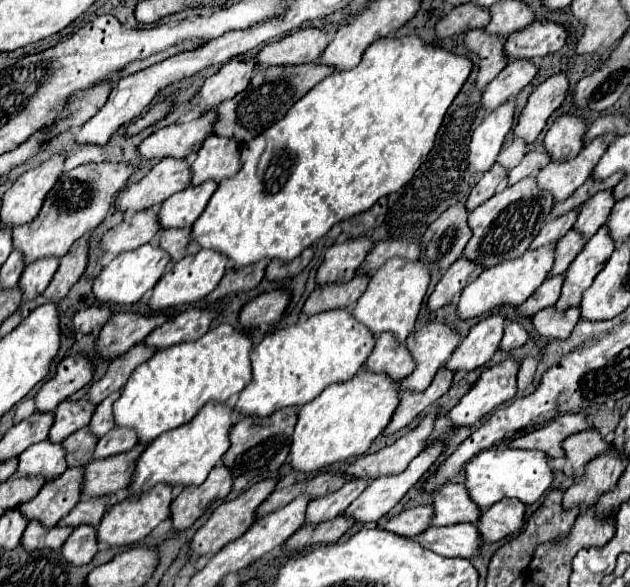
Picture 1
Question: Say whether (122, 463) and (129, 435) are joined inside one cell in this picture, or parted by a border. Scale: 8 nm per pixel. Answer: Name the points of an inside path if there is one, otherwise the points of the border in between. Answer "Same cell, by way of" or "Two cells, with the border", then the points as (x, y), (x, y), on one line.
Two cells, with the border (92, 459), (100, 460), (109, 456), (116, 456), (121, 454), (121, 452), (128, 452), (138, 443)

